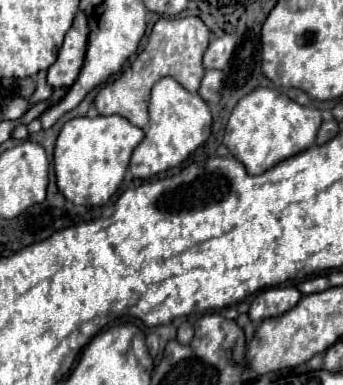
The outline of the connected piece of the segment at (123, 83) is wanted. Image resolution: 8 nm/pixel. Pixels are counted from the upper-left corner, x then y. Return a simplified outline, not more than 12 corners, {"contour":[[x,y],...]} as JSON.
{"contour":[[163,17],[131,69],[105,85],[99,115],[149,123],[153,85],[203,79],[211,31],[199,17]]}

